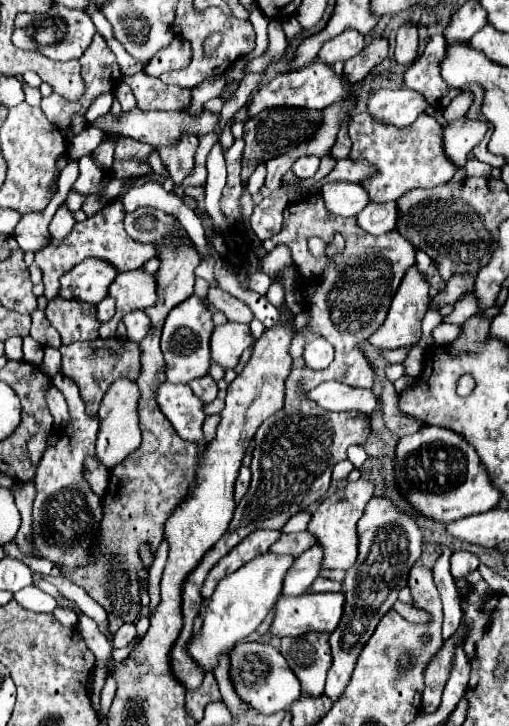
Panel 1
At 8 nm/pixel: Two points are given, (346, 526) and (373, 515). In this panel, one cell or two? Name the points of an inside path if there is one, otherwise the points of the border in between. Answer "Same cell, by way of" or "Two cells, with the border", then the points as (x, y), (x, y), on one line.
Two cells, with the border (345, 571), (355, 564), (358, 557), (357, 523), (364, 515), (365, 505), (368, 505), (368, 502), (374, 497)

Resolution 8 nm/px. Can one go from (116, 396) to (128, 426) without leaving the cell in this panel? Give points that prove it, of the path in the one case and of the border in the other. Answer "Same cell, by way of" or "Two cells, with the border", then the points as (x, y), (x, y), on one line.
Same cell, by way of (118, 411)

